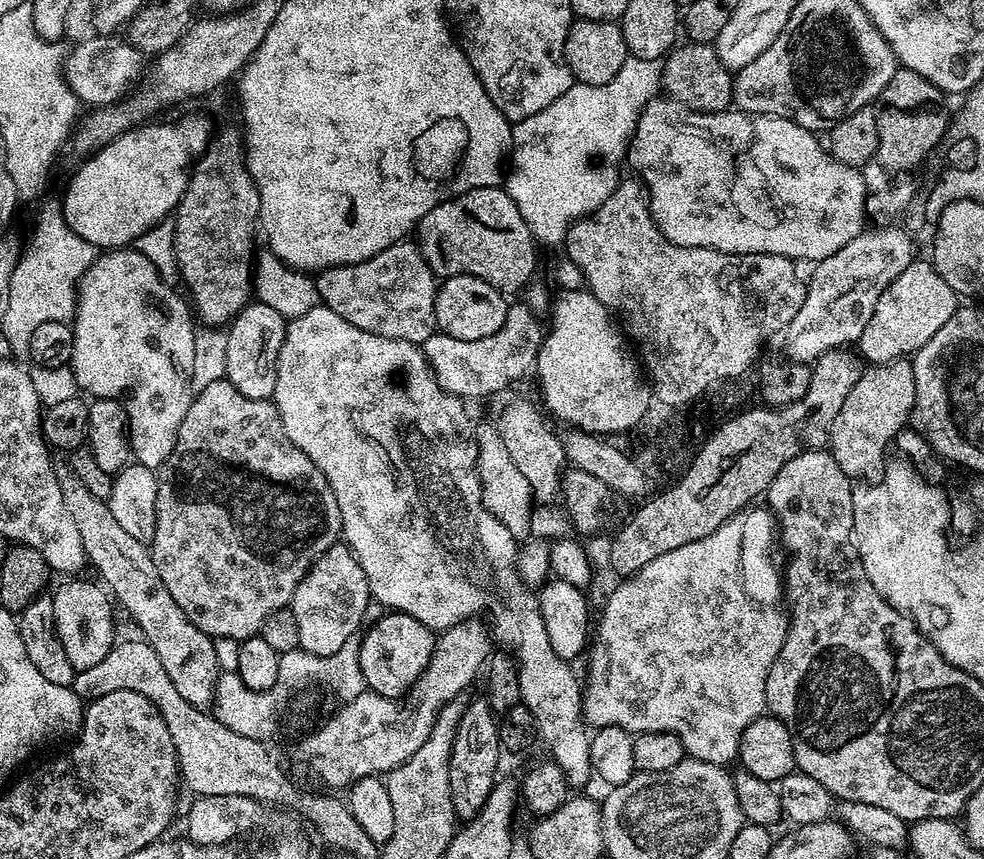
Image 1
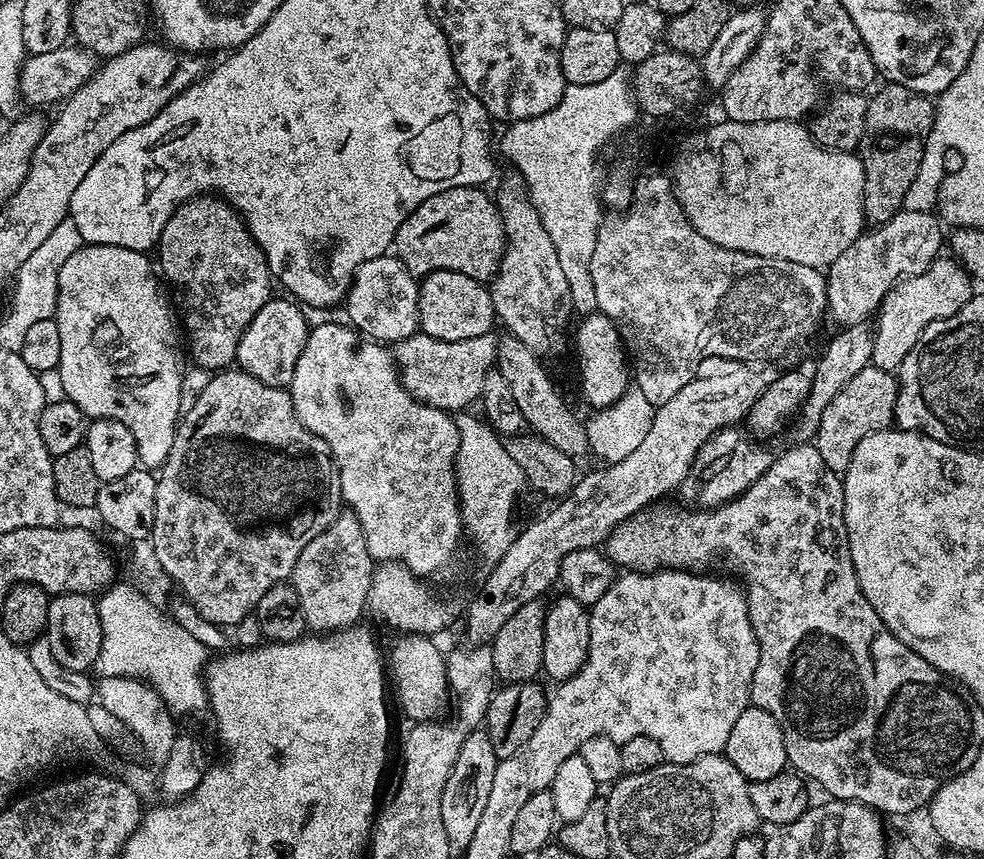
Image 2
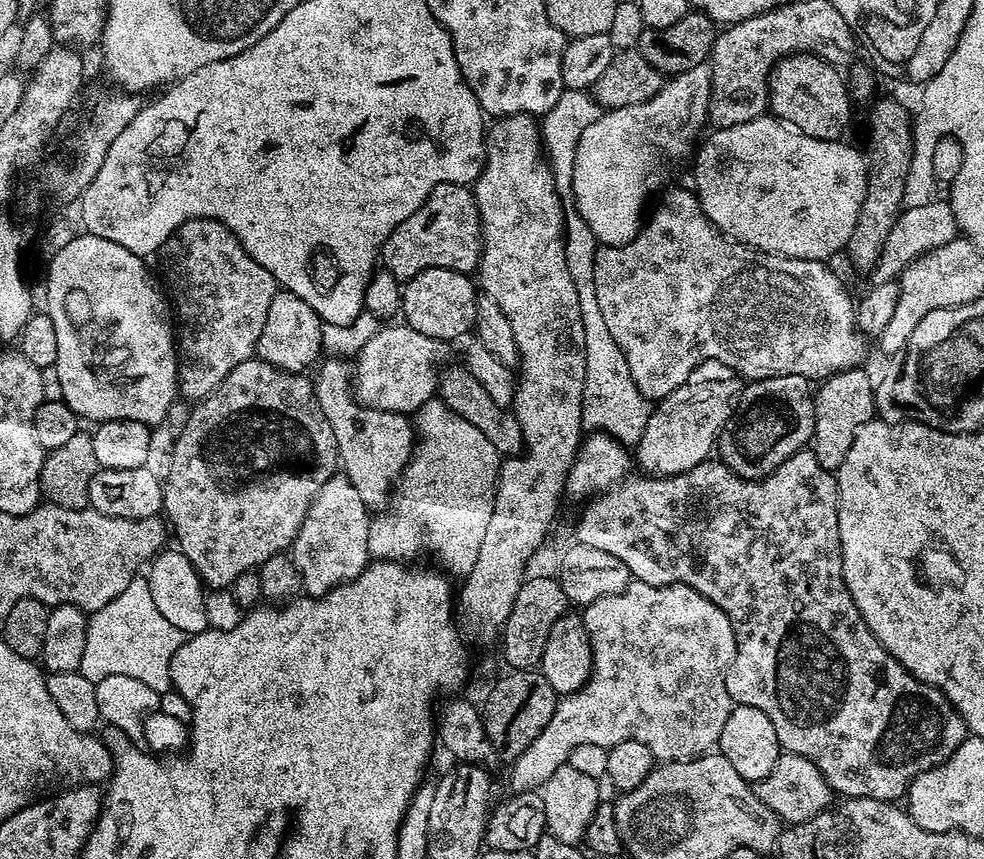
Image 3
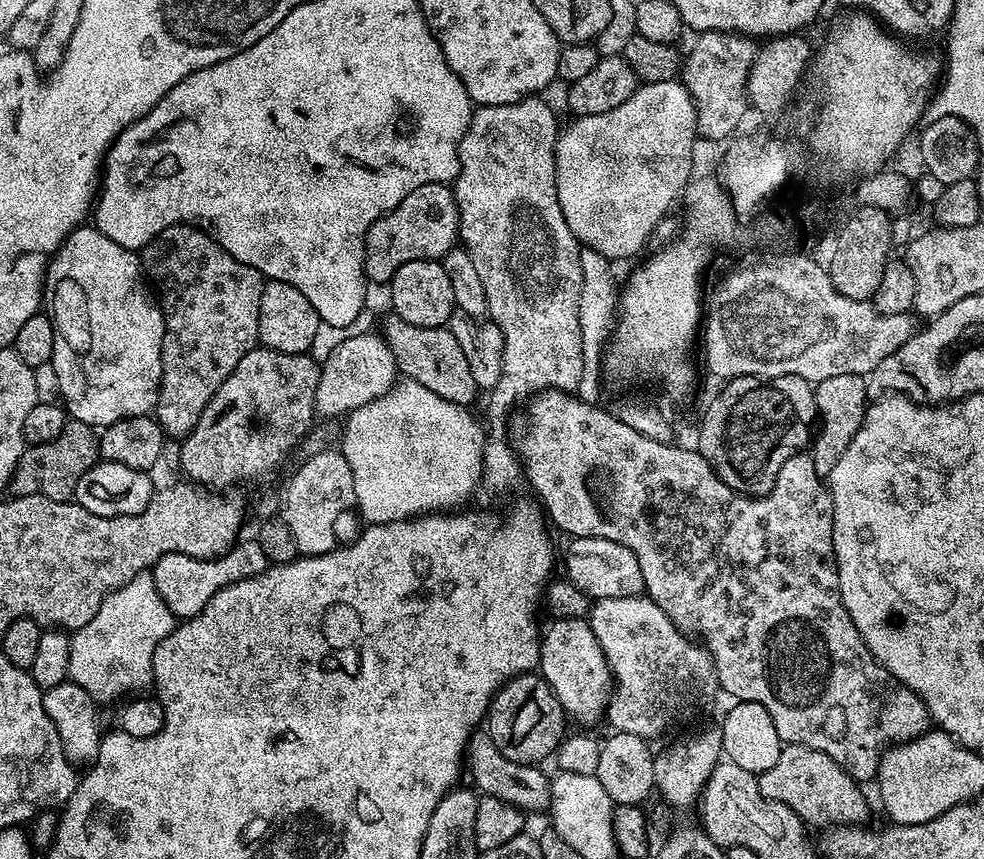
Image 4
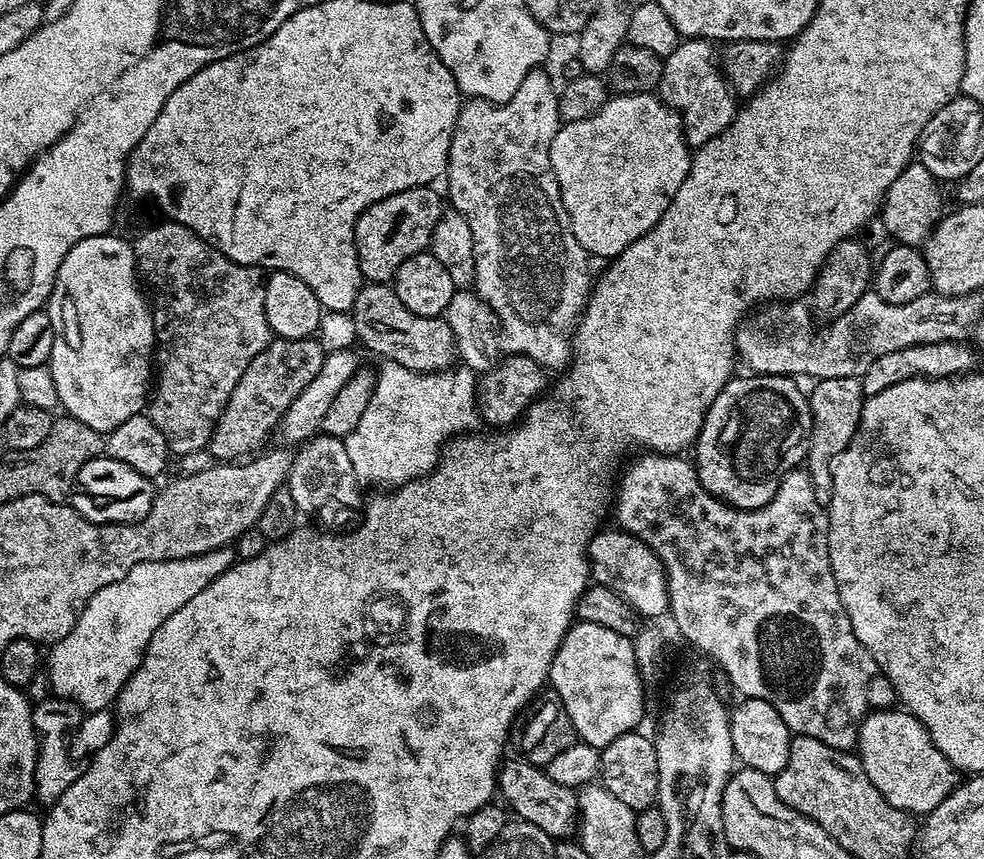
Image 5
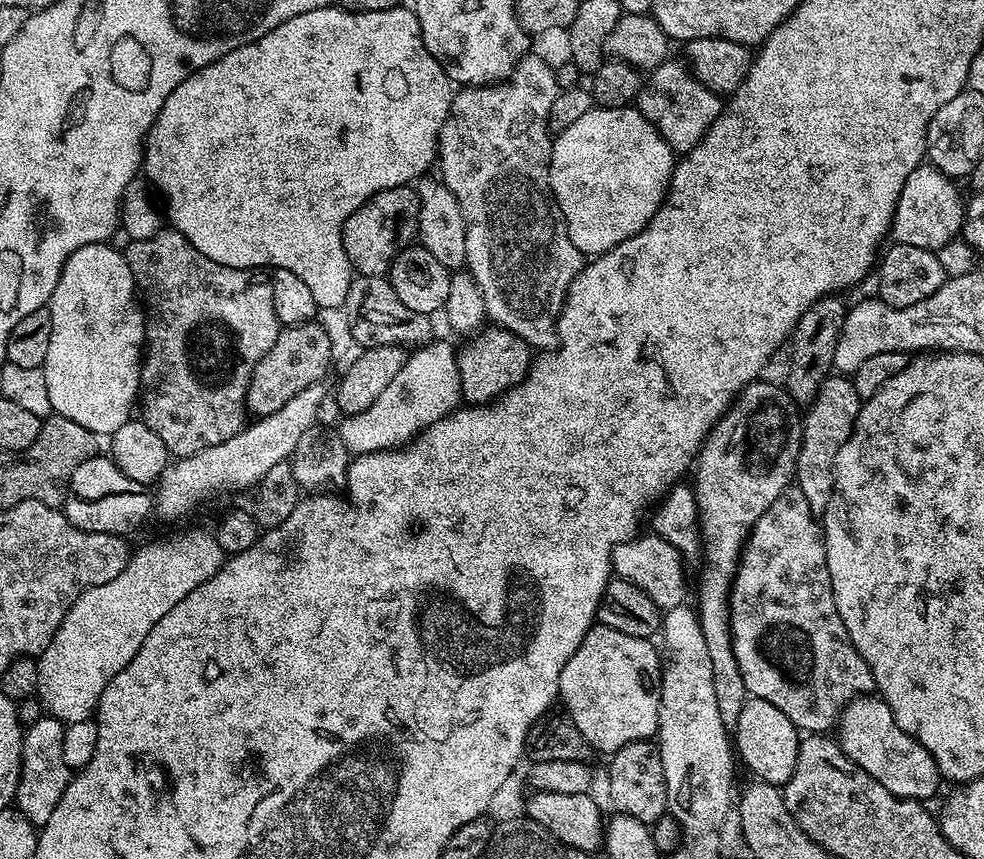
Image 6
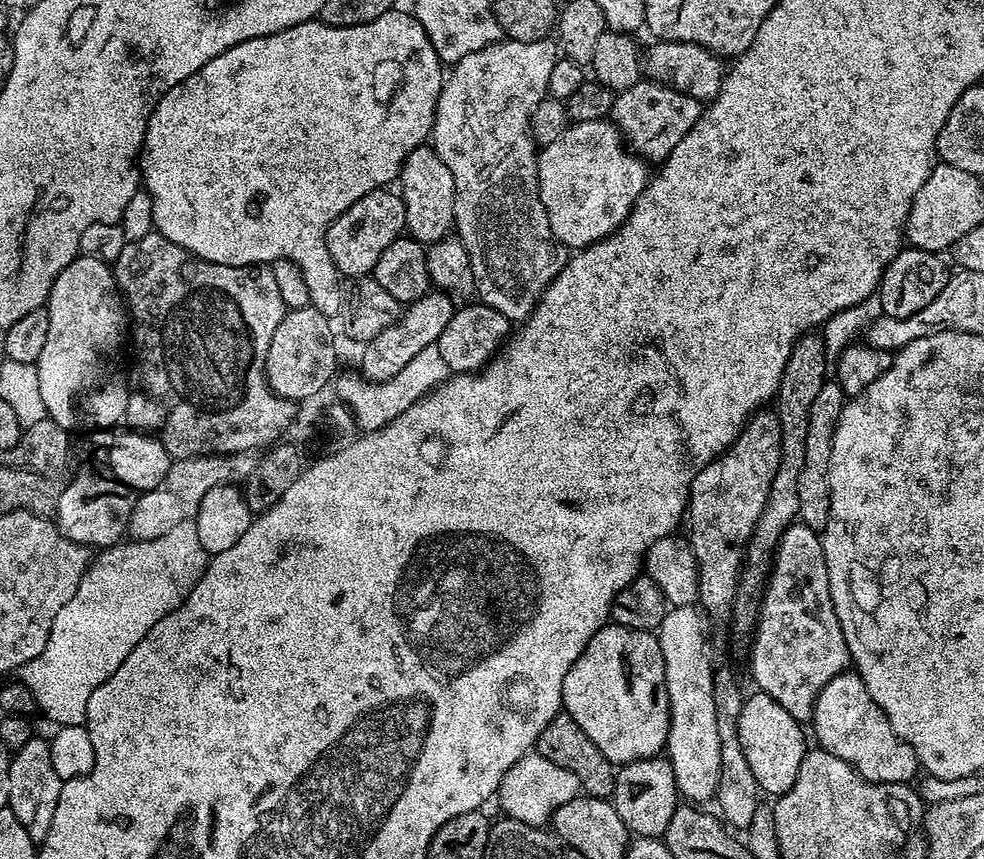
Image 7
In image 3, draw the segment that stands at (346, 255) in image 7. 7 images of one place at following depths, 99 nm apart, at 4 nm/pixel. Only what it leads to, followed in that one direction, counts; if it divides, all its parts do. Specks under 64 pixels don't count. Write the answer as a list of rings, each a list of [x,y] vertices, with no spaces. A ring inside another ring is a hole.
[[[439,184],[425,198],[424,204],[410,218],[397,226],[384,240],[380,249],[379,259],[391,276],[401,282],[406,282],[412,276],[417,276],[427,268],[449,268],[455,272],[472,274],[477,271],[480,263],[480,214],[476,211],[476,199],[473,193],[463,184]]]

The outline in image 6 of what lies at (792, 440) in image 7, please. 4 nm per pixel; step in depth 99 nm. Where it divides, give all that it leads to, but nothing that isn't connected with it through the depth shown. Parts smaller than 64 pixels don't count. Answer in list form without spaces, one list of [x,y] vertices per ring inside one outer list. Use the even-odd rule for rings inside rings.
[[[839,295],[824,296],[814,306],[810,306],[798,318],[792,329],[792,361],[788,364],[788,381],[786,387],[797,405],[807,406],[818,394],[822,382],[833,371],[836,341],[840,339],[840,331],[844,325],[846,304],[840,301]]]

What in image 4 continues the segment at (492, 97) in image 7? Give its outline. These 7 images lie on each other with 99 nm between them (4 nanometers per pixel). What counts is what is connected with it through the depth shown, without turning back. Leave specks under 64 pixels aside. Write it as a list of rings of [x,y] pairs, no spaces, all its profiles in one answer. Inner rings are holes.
[[[539,95],[528,96],[513,104],[502,106],[490,106],[489,104],[477,107],[472,114],[472,121],[462,142],[460,143],[460,173],[454,181],[456,205],[460,210],[460,240],[467,249],[470,258],[473,259],[482,278],[482,285],[488,299],[488,313],[495,325],[502,333],[504,342],[504,361],[502,362],[502,374],[498,386],[491,393],[492,416],[500,420],[519,400],[527,401],[536,395],[549,389],[569,394],[575,393],[578,382],[582,378],[584,358],[582,356],[582,326],[578,320],[578,302],[582,294],[582,266],[580,265],[580,249],[582,247],[576,235],[566,226],[566,218],[562,214],[562,206],[558,202],[558,186],[556,185],[556,141],[558,139],[558,127],[556,128],[556,116],[546,101],[540,100]]]

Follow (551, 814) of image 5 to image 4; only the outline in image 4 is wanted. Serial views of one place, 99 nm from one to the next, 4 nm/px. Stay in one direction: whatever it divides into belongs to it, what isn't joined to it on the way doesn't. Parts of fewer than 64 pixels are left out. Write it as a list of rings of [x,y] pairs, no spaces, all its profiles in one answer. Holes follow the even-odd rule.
[[[477,731],[469,740],[466,768],[467,771],[468,768],[472,771],[473,782],[471,781],[471,783],[483,795],[502,798],[502,802],[510,802],[510,806],[520,809],[525,814],[540,812],[543,808],[545,811],[552,803],[552,786],[549,773],[544,773],[543,767],[534,764],[519,764],[510,758],[506,758],[496,749],[487,731]]]

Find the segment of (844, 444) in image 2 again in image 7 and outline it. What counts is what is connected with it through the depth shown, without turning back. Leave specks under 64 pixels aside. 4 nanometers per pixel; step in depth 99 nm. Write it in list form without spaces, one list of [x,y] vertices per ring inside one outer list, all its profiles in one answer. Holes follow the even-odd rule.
[[[826,382],[810,406],[810,426],[806,429],[806,462],[798,474],[798,520],[818,533],[823,533],[830,518],[830,450],[834,446],[834,430],[845,403],[846,394],[840,383]]]

